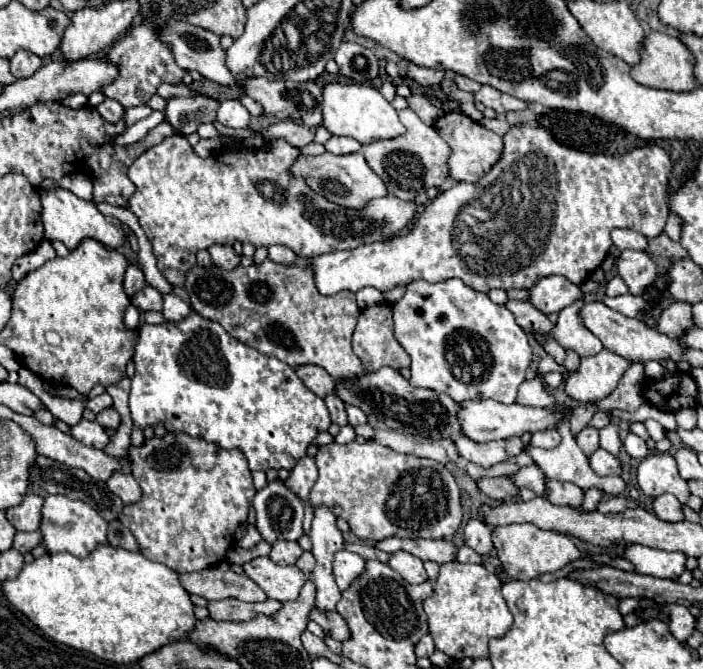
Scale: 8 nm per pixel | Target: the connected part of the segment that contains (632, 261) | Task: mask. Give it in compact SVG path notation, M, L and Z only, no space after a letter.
M622 251L616 267L632 295L648 293L658 281L656 263L646 251Z

